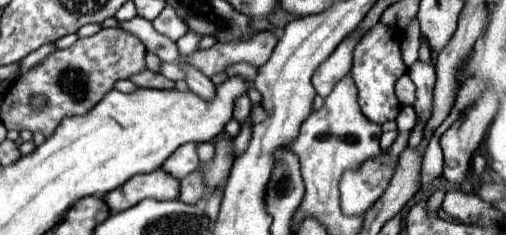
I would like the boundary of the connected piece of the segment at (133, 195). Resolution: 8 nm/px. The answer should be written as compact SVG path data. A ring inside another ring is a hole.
M156 169L154 173L136 175L128 179L120 189L110 191L104 201L110 207L110 213L120 213L130 207L134 207L142 199L176 199L180 191L180 183L174 181L170 175L166 175L162 169Z

